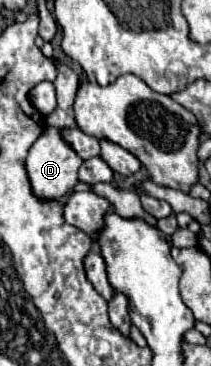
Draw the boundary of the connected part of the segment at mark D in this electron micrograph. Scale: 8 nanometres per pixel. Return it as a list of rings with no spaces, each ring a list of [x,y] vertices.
[[[46,128],[40,134],[40,138],[32,144],[28,158],[26,158],[26,170],[28,170],[30,182],[32,182],[34,194],[40,198],[56,198],[56,200],[62,198],[78,182],[80,164],[82,164],[80,156],[76,156],[76,152],[72,152],[72,146],[62,138],[62,130]]]

